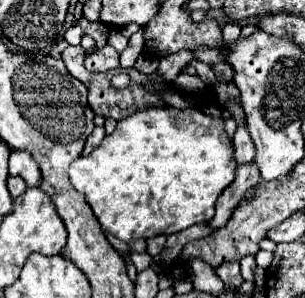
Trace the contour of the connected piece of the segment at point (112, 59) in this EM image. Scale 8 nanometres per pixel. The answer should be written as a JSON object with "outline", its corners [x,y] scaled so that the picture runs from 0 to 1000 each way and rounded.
{"outline":[[[357,148],[325,161],[311,181],[279,195],[279,228],[292,242],[311,242],[311,248],[357,242],[357,235],[370,235],[384,221],[390,221],[390,174],[370,154],[357,154]]]}

